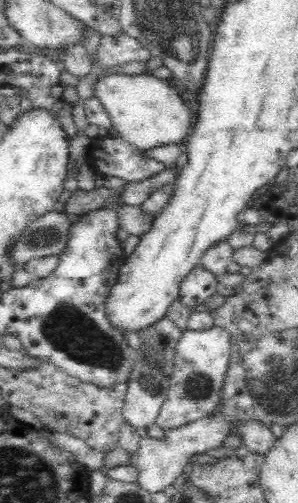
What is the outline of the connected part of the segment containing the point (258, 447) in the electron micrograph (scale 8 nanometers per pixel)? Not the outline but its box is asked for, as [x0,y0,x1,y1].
[229,418,275,456]

